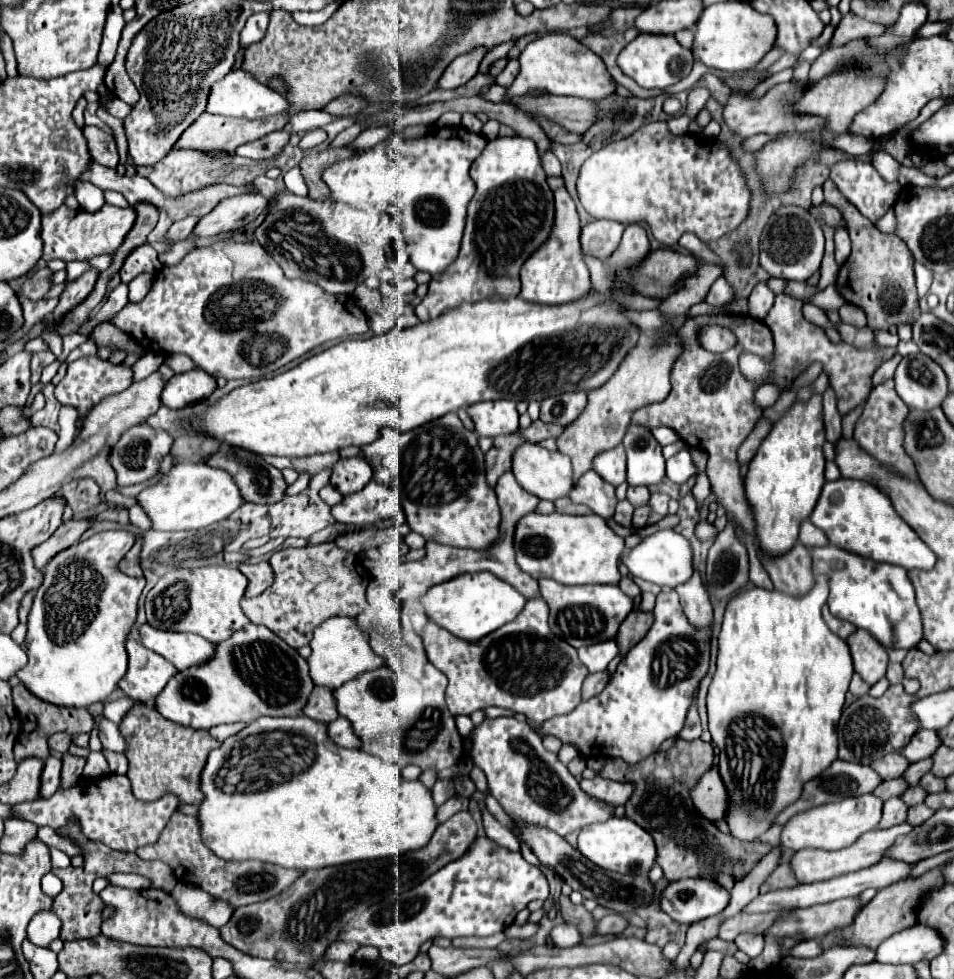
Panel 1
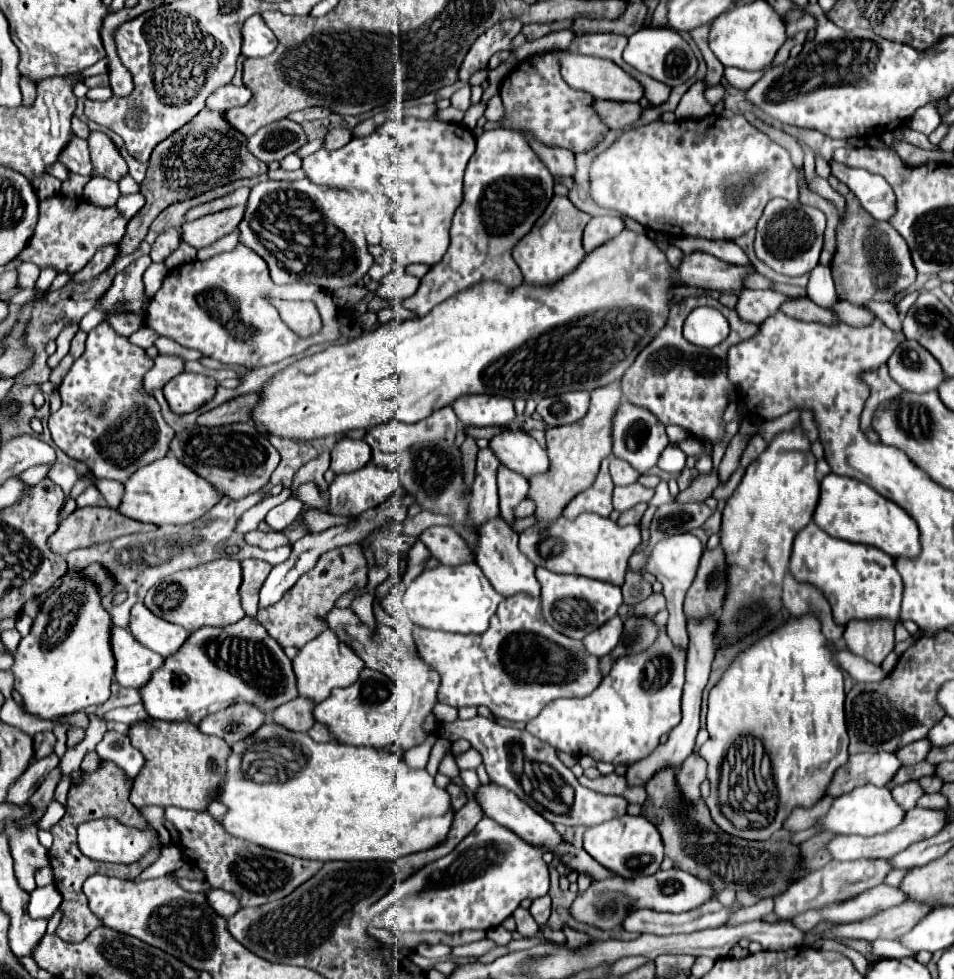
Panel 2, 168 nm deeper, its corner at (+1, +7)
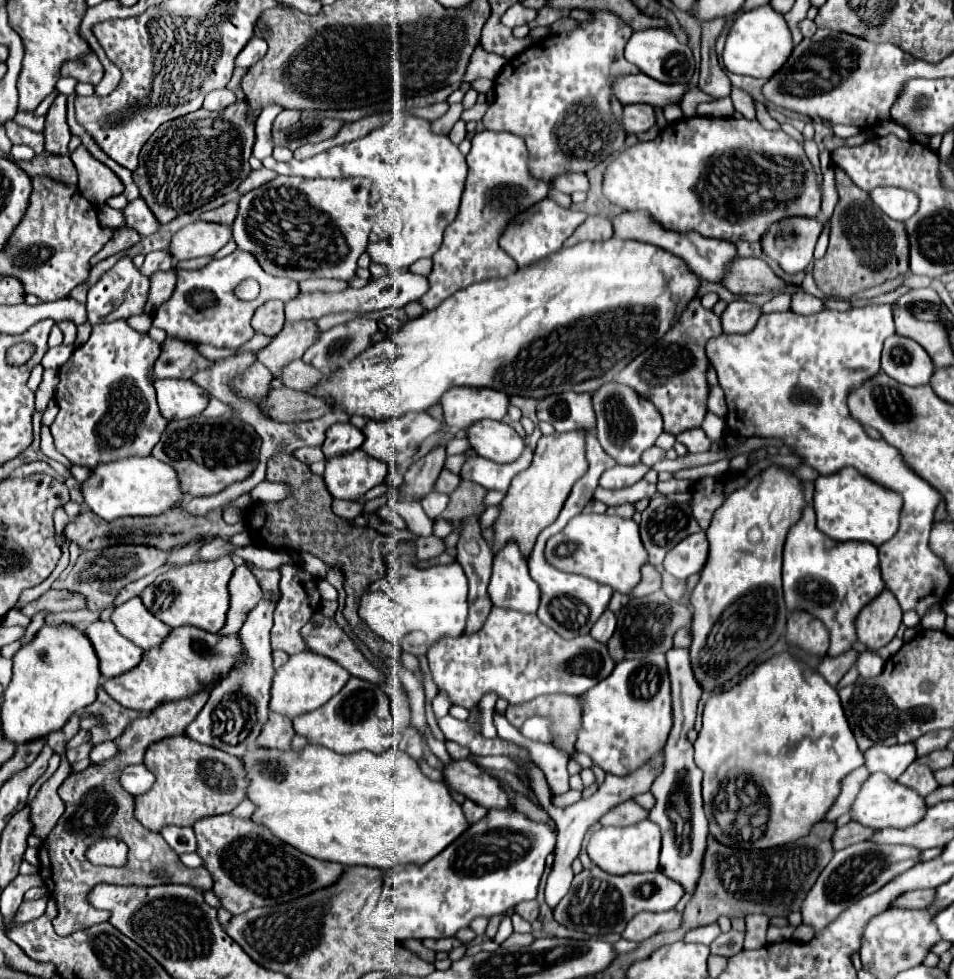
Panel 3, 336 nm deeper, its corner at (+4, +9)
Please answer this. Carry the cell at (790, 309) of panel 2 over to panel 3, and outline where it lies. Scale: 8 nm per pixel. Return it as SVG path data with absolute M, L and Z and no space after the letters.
M779 293L771 301L763 305L763 313L773 313L773 311L789 311L791 309L791 295Z

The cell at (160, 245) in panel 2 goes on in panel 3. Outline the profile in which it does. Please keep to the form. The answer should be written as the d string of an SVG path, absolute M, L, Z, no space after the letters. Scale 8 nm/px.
M151 251L145 255L145 263L141 267L141 273L143 275L151 275L153 271L159 271L159 269L171 269L173 267L173 255L169 251Z

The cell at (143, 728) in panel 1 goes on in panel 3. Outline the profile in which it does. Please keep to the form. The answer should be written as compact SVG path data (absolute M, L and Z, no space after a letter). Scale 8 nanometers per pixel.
M185 735L155 741L147 749L143 763L155 775L155 783L149 793L135 797L135 817L153 831L161 831L163 825L193 827L197 819L229 813L245 799L247 781L241 759L211 745L189 741Z

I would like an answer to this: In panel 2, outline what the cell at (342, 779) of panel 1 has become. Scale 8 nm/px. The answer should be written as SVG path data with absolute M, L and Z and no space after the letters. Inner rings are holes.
M268 723L260 731L256 731L256 735L252 735L252 739L244 739L244 741L236 743L236 747L232 747L232 755L228 757L228 781L222 785L218 801L222 801L228 807L228 813L222 817L222 823L228 829L228 833L232 833L240 839L248 839L252 843L260 843L264 847L272 847L274 851L286 851L288 855L294 855L294 857L316 859L316 861L324 861L324 863L326 861L396 861L404 855L420 853L420 851L426 851L426 849L432 849L432 847L444 843L444 839L448 837L448 831L452 827L452 821L454 821L454 809L450 805L448 791L436 787L436 783L432 783L432 775L426 769L412 769L406 765L404 759L400 759L398 755L394 755L390 751L378 751L372 747L340 747L336 743L316 743L306 733L288 735L288 731L284 731L282 727L276 727L272 723ZM268 739L274 739L274 741L268 741ZM280 739L286 739L284 745ZM256 741L268 741L268 743L256 743ZM252 743L256 743L256 747L252 747ZM290 743L296 743L296 747ZM242 747L252 747L252 749L244 755ZM300 747L302 747L302 751L308 749L308 753L304 751L304 767L300 767L300 775L292 775L292 779L288 779L290 777L288 773L294 767L298 769L296 763L300 761ZM242 767L248 771L248 775L256 783L246 777L246 771ZM272 779L274 779L273 782L264 783L264 781L272 781ZM276 779L288 779L288 783L276 782Z

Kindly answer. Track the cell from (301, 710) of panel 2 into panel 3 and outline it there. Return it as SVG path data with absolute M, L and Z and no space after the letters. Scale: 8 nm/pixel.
M269 713L269 721L265 723L257 745L261 747L277 747L277 749L289 749L291 739L295 735L295 729L291 725L293 721L289 717L283 717L279 713Z

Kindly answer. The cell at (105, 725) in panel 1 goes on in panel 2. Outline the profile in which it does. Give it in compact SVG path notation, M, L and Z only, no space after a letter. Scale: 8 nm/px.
M108 731L104 735L96 747L96 753L104 759L112 759L130 779L136 779L144 767L142 753L132 747L128 735L120 735L116 731Z

